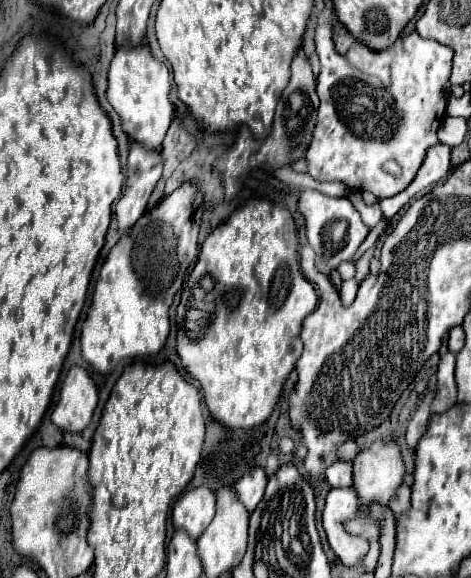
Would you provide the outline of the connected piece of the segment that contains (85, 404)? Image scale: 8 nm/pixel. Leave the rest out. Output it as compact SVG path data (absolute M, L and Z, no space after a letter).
M71 366L61 384L61 398L51 414L51 420L61 430L79 434L91 422L97 400L97 386L93 384L87 370L81 366Z

